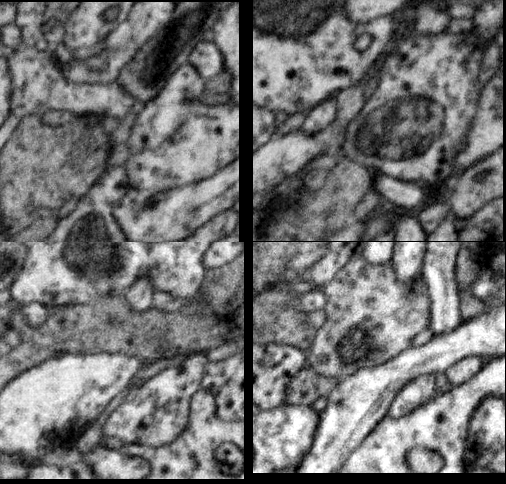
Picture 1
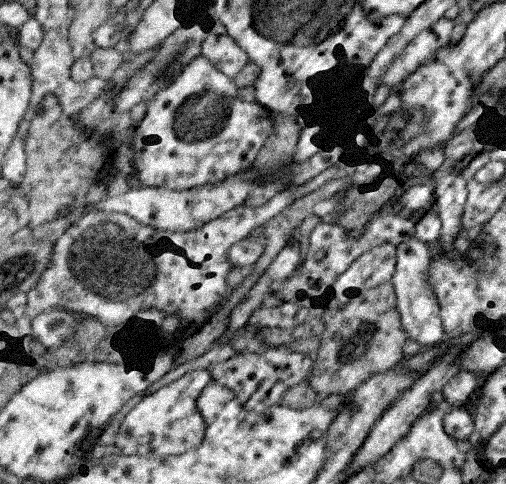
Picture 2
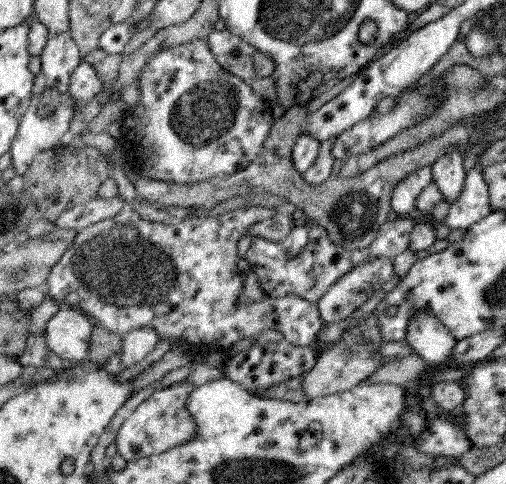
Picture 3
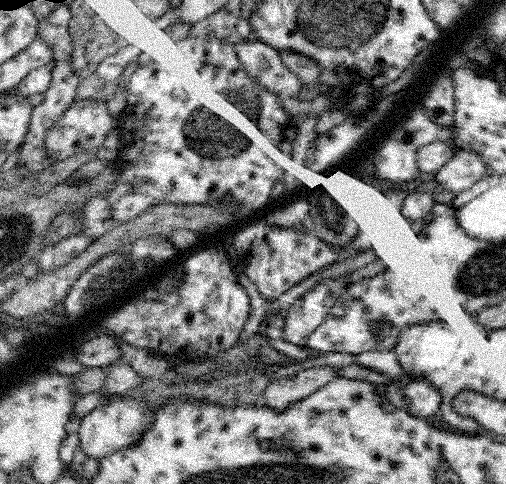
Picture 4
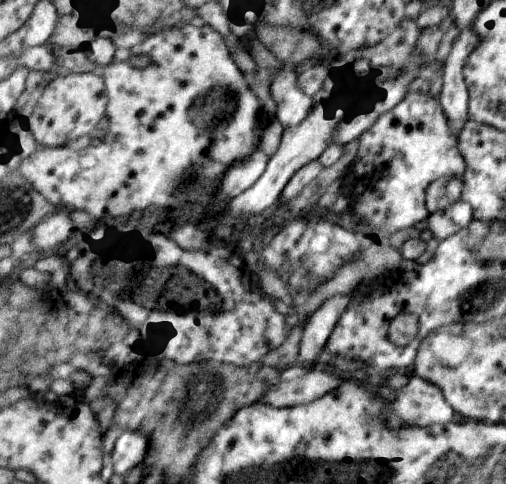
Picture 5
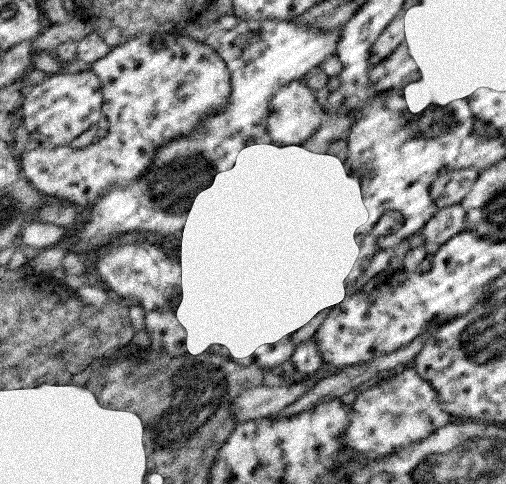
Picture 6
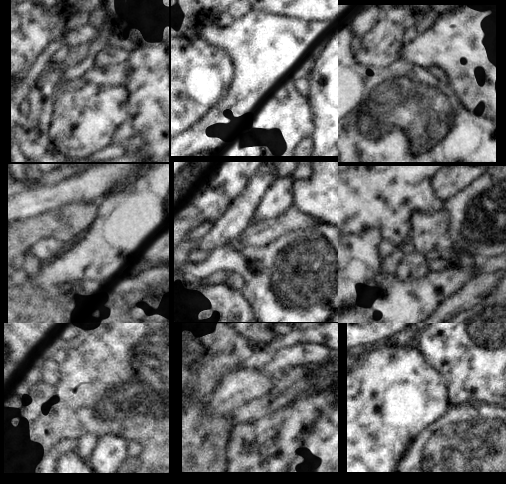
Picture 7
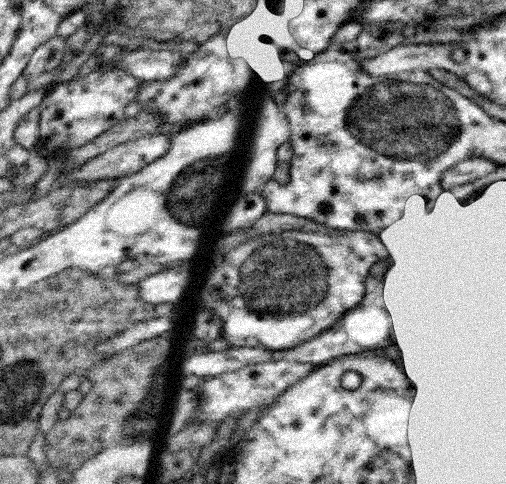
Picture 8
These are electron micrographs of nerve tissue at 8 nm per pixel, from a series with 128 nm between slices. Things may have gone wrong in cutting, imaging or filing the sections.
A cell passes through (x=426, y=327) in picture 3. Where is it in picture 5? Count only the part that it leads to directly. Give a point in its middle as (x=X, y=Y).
(x=483, y=369)

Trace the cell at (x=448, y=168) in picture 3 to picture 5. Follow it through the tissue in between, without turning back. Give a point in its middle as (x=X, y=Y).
(x=454, y=100)

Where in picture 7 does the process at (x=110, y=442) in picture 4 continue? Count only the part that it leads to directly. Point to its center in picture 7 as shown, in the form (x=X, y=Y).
(x=113, y=452)

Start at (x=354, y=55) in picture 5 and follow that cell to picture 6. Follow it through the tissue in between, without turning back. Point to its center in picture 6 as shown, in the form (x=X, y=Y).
(x=399, y=26)

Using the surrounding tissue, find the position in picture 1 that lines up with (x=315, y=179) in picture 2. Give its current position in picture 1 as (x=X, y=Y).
(x=311, y=178)

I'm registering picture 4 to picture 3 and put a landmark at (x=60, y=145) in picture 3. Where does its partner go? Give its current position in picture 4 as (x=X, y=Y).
(x=58, y=170)

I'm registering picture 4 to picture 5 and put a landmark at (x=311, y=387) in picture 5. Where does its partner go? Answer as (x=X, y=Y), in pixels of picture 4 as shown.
(x=289, y=391)

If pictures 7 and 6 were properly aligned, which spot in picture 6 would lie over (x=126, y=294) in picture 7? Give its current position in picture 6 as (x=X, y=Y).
(x=131, y=304)

